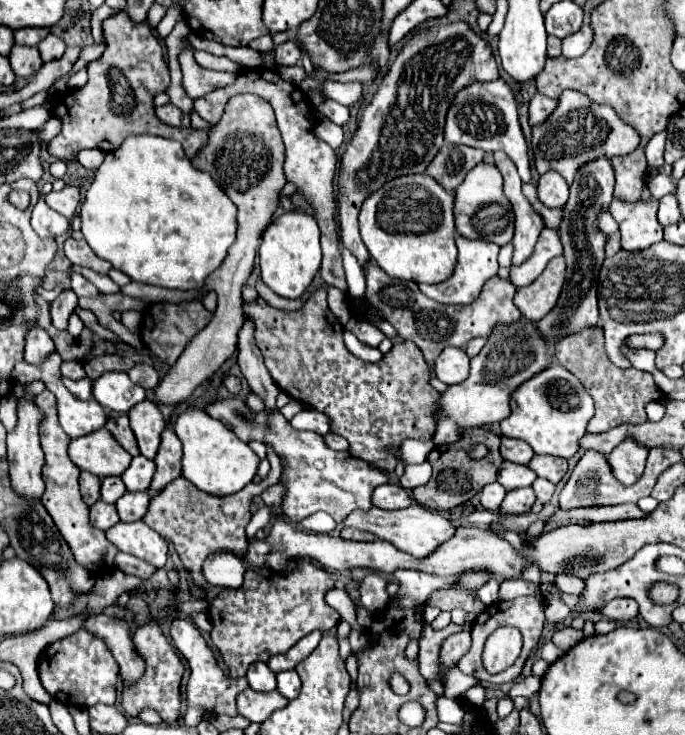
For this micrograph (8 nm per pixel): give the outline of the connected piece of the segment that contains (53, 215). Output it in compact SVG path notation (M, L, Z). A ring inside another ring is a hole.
M45 183L42 187L38 204L34 206L34 212L32 212L32 228L36 230L36 234L40 238L56 238L56 236L70 230L70 220L46 206L45 196L51 191L52 184Z

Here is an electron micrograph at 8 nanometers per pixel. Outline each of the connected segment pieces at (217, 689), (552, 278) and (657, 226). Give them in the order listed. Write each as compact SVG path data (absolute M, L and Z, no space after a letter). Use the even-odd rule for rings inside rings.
M176 618L172 622L170 628L170 636L174 646L178 648L178 652L186 658L188 666L190 666L190 678L186 684L186 704L188 706L200 706L210 714L226 714L226 716L238 716L236 710L236 696L248 688L248 680L246 678L228 678L222 668L216 664L214 652L208 648L206 640L202 638L202 634L198 632L198 628L194 624L190 624L188 620Z
M562 256L550 260L546 270L532 284L518 288L514 298L518 310L534 322L538 322L538 318L544 318L560 298L564 286L564 272L566 262Z
M612 200L610 214L620 224L622 248L628 252L650 248L662 240L662 224L656 220L658 200L620 202Z

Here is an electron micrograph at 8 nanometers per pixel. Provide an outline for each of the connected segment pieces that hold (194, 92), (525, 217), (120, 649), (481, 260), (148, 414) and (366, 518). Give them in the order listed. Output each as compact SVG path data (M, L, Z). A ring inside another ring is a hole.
M188 43L181 52L178 60L182 66L182 88L186 90L186 94L196 100L200 96L206 96L208 92L216 90L216 88L224 88L228 84L232 84L236 80L238 74L230 74L230 72L216 72L216 70L206 70L202 66L198 66L198 62L192 56L193 48Z
M494 152L494 164L502 172L504 194L508 196L508 200L514 208L514 214L516 214L516 232L514 232L514 240L512 240L512 246L514 246L512 264L520 266L534 252L534 244L544 228L544 222L542 222L540 214L534 212L534 208L526 200L526 196L522 194L522 190L520 190L522 182L518 178L514 162L510 162L510 158L504 152Z
M106 614L90 616L84 624L84 628L96 636L100 636L106 646L112 650L118 668L120 668L120 678L124 686L132 686L134 680L142 678L146 672L146 664L142 662L140 654L134 648L132 642L132 630L130 624L122 618L112 618Z
M456 236L456 246L458 246L458 264L454 274L442 282L442 284L420 284L420 290L442 304L470 304L478 298L482 292L482 286L486 280L496 276L498 272L498 250L500 246L486 242L486 240L468 240L464 236Z
M142 400L128 412L128 416L138 440L140 454L154 460L160 446L160 434L166 426L160 408L152 400Z
M412 504L406 510L396 510L396 512L388 512L388 510L378 510L378 508L370 508L368 512L364 510L354 510L346 520L344 526L350 528L358 528L358 530L366 530L372 532L376 538L380 540L388 540L390 544L394 544L398 550L412 554L414 558L424 558L428 554L432 554L442 542L450 540L454 536L454 526L450 524L450 520L446 520L444 516L440 516L434 510L426 510L420 504Z

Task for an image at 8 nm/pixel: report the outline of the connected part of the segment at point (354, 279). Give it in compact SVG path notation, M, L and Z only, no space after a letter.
M343 248L341 256L346 281L348 282L348 294L352 298L363 297L366 290L366 281L362 267L348 249Z

